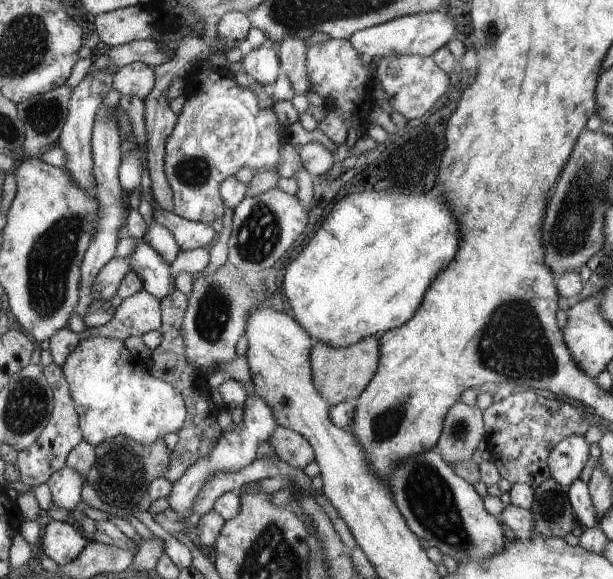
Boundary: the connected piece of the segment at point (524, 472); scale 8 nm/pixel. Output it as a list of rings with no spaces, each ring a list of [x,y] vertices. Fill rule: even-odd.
[[[534,389],[524,393],[510,394],[502,401],[494,402],[484,410],[487,422],[487,450],[496,464],[501,477],[510,483],[524,483],[535,490],[543,481],[551,478],[548,465],[551,452],[565,437],[584,436],[590,429],[589,419],[582,417],[582,409],[560,399],[548,399]]]

